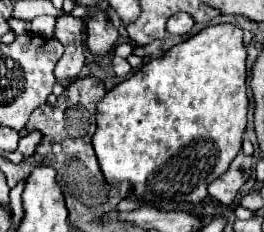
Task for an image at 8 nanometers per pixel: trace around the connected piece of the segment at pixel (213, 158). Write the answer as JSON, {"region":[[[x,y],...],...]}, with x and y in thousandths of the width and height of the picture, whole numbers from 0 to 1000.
{"region":[[[830,103],[830,112],[792,112],[777,129],[761,129],[754,147],[723,155],[708,181],[655,198],[648,216],[625,224],[617,250],[572,259],[557,267],[534,302],[519,302],[496,336],[466,345],[458,362],[443,362],[428,388],[413,388],[398,405],[398,422],[367,448],[367,560],[352,586],[352,638],[383,716],[383,741],[398,759],[398,776],[420,802],[443,802],[451,784],[481,776],[496,793],[496,836],[519,871],[534,871],[542,888],[580,888],[580,897],[633,897],[678,871],[761,871],[784,853],[784,802],[830,767],[837,750],[860,741],[867,707],[883,698],[883,681],[898,672],[898,655],[913,647],[913,586],[920,560],[936,543],[936,319],[928,319],[928,259],[936,259],[936,224],[920,198],[920,138],[905,121],[890,121],[883,103]]]}

